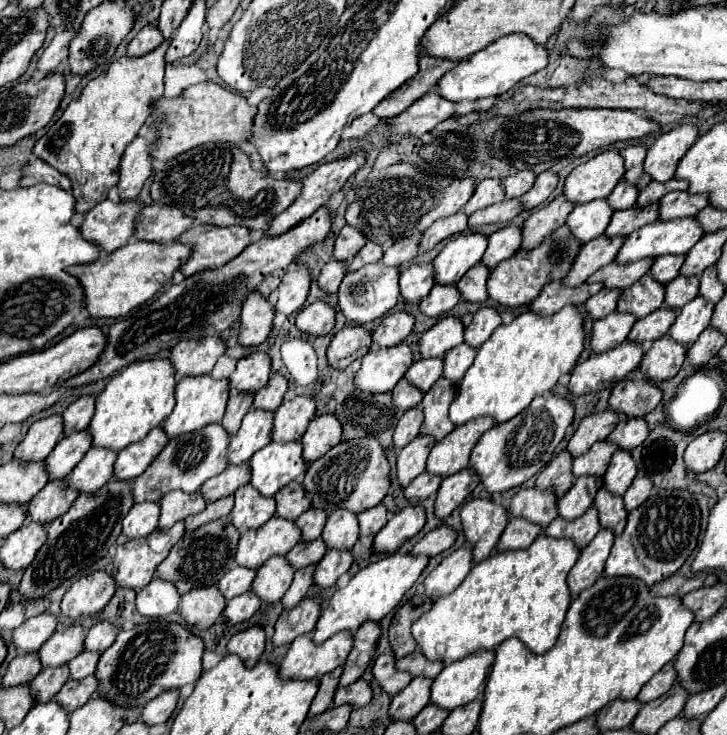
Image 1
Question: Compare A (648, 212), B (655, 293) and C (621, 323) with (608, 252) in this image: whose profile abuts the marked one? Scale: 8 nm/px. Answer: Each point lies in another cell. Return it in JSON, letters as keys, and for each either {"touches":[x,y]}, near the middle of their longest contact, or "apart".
{"A":{"touches":[614,235]},"B":"apart","C":"apart"}

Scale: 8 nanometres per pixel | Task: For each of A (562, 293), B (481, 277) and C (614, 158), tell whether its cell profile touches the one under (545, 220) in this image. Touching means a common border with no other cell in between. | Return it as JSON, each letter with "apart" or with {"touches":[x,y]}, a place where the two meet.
{"A":"apart","B":"apart","C":{"touches":[569,199]}}

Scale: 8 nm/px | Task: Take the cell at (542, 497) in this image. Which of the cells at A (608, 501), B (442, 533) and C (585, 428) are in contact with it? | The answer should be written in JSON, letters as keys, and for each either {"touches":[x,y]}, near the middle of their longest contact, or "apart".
{"A":"apart","B":"apart","C":"apart"}

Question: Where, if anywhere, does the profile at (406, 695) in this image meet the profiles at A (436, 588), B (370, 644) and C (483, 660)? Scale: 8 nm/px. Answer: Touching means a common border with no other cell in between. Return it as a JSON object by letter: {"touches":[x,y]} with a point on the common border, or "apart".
{"A":"apart","B":"apart","C":{"touches":[430,690]}}

